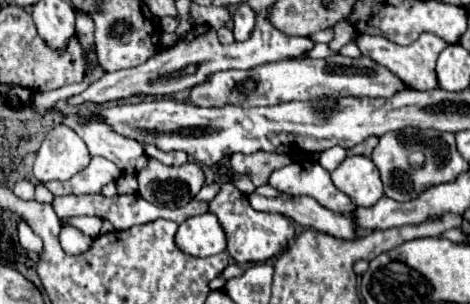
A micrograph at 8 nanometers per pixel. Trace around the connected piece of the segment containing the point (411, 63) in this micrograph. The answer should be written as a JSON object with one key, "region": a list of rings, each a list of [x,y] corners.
{"region":[[[360,34],[356,44],[358,44],[358,48],[362,50],[364,56],[376,60],[380,66],[386,66],[408,88],[418,90],[418,92],[438,88],[438,80],[436,80],[436,56],[440,56],[440,52],[448,46],[444,40],[440,40],[440,36],[436,36],[436,34],[422,34],[416,42],[412,42],[408,46],[400,46],[400,44],[394,44],[394,42],[386,40],[386,38],[380,38],[380,36]]]}

